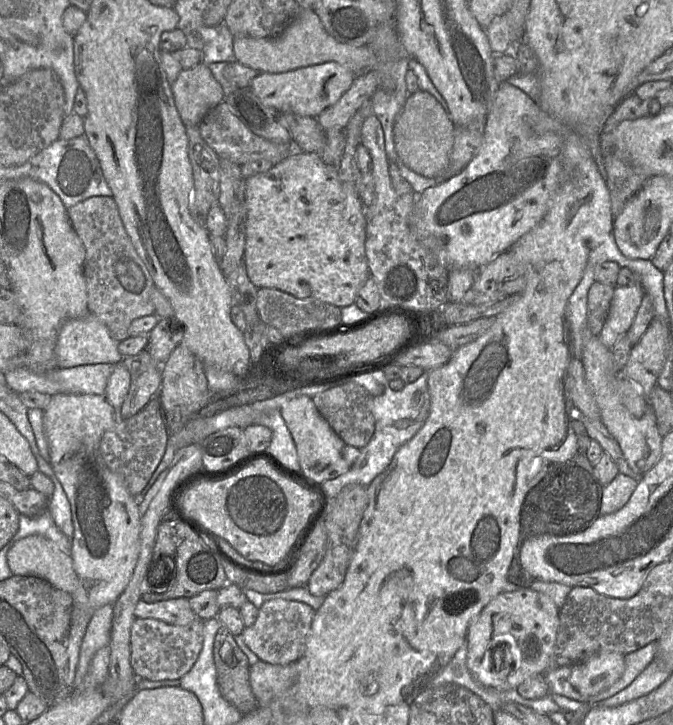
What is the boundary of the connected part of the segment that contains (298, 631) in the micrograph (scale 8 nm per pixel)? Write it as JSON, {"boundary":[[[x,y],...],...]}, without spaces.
{"boundary":[[[285,599],[268,600],[258,609],[255,623],[243,630],[244,641],[249,649],[264,662],[275,665],[296,662],[305,652],[306,639],[314,614],[314,609],[304,602]]]}

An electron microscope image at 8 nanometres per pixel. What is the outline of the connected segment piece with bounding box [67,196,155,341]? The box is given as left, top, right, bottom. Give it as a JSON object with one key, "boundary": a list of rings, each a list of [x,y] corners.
{"boundary":[[[90,197],[67,210],[71,225],[85,248],[84,276],[87,287],[88,311],[108,327],[114,339],[125,340],[130,336],[129,327],[133,320],[155,314],[155,306],[150,298],[151,290],[155,287],[153,278],[125,230],[113,197]]]}

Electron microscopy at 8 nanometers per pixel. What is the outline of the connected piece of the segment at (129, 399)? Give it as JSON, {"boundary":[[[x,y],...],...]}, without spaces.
{"boundary":[[[146,349],[137,355],[123,357],[121,363],[129,370],[131,382],[120,408],[119,419],[128,419],[140,412],[158,394],[164,363],[156,362]]]}

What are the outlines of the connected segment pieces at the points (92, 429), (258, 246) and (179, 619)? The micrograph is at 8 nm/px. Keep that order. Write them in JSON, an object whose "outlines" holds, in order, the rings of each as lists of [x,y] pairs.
{"outlines":[[[[56,394],[43,411],[43,431],[49,446],[49,464],[71,507],[73,536],[70,557],[78,577],[78,587],[72,595],[72,610],[93,609],[113,605],[125,590],[140,552],[139,505],[119,478],[105,465],[100,442],[106,431],[117,423],[114,408],[102,395]]],[[[297,151],[283,161],[272,166],[270,170],[244,179],[245,197],[244,203],[247,209],[246,220],[246,244],[243,263],[252,283],[258,288],[274,288],[287,292],[296,298],[316,298],[339,308],[354,304],[360,288],[366,283],[369,274],[369,266],[365,251],[366,244],[366,216],[365,207],[357,192],[356,185],[342,181],[337,168],[332,163],[326,163],[318,154],[312,152]]],[[[173,598],[155,603],[140,600],[134,614],[136,618],[152,618],[179,626],[188,625],[200,619],[192,610],[188,598]]]]}

